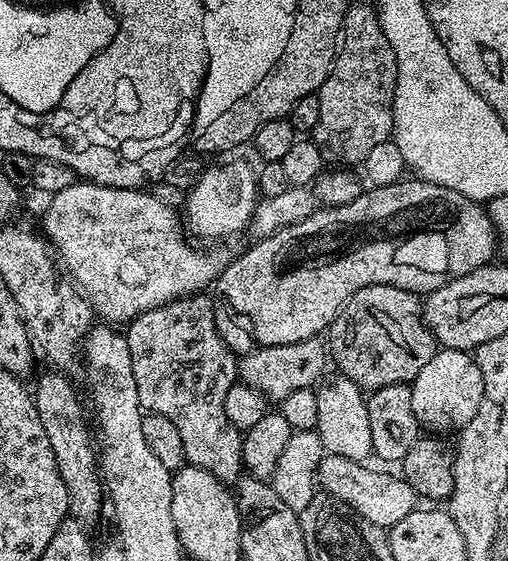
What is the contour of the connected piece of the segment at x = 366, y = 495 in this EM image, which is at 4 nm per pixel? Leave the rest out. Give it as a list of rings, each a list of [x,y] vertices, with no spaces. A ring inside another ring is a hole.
[[[327,453],[319,464],[316,480],[323,491],[332,497],[340,498],[342,502],[356,510],[362,517],[368,518],[374,525],[380,525],[383,528],[394,527],[396,522],[400,522],[415,511],[414,490],[401,477],[387,477],[366,467],[368,466],[359,461]]]

